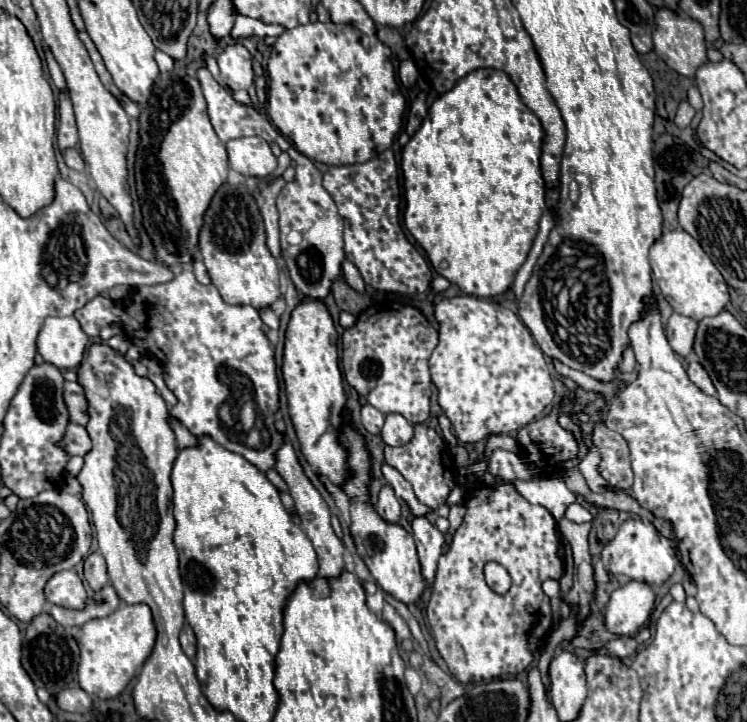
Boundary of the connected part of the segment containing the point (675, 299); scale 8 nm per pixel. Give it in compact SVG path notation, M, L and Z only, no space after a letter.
M680 227L672 231L664 231L654 241L654 245L650 247L650 265L662 295L672 305L672 309L680 315L700 321L704 317L718 315L720 311L724 311L726 303L730 301L728 285L720 275L720 271L704 253L700 243Z

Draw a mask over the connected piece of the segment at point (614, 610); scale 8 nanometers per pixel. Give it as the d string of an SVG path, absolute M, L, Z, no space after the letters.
M628 581L610 595L604 625L614 635L636 635L654 609L654 591L640 581Z

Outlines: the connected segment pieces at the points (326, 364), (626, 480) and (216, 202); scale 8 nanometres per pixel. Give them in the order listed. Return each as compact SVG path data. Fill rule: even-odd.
M302 297L290 315L284 345L282 377L286 385L288 411L292 405L290 419L294 423L300 449L314 473L326 475L334 485L342 485L348 477L348 453L338 443L338 433L342 427L342 411L346 405L342 389L342 373L338 365L338 333L330 311L322 299Z
M596 423L592 431L592 443L600 449L600 473L608 481L608 485L612 485L614 489L630 489L634 475L630 469L626 439L610 431L604 423Z
M224 183L212 197L204 213L204 225L198 235L198 251L208 275L222 299L232 305L252 305L256 309L272 305L282 297L278 289L278 265L266 247L264 221L258 203L246 183Z

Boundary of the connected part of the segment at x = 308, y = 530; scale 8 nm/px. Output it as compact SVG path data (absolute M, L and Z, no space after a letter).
M284 439L284 443L280 445L280 451L276 451L276 463L274 463L274 469L282 475L282 479L286 481L288 485L288 491L294 499L294 505L296 505L296 511L300 515L300 521L302 521L302 529L304 533L308 535L308 539L312 541L314 549L316 549L316 555L318 555L318 563L320 563L320 571L318 575L320 577L340 577L342 571L344 571L344 545L342 541L336 537L336 533L332 531L332 525L330 525L330 509L326 505L326 501L322 499L322 495L316 491L316 487L310 483L310 479L304 475L302 471L302 465L298 463L298 457L294 453L294 447L290 441Z

